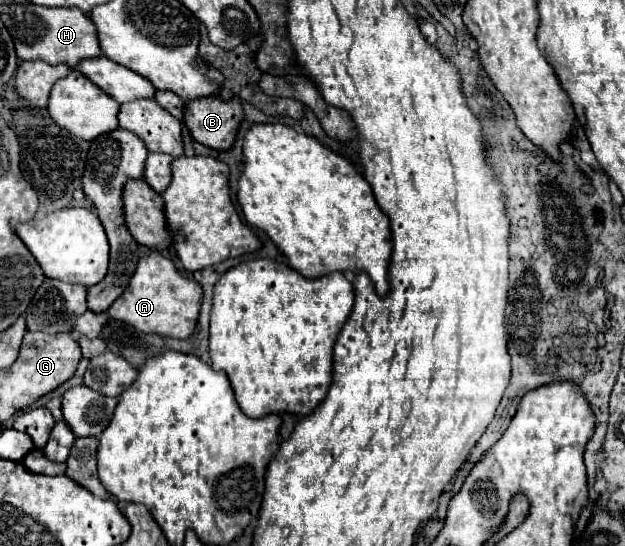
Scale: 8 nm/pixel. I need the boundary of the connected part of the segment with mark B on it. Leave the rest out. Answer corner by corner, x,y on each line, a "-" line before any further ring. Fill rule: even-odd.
218,95
186,101
184,123
190,135
212,149
224,151
234,143
240,121
244,119
240,99
220,99

